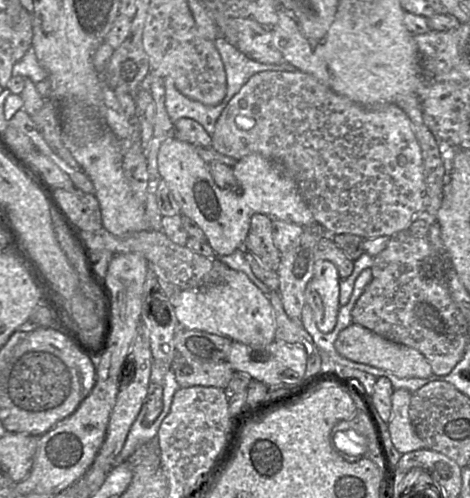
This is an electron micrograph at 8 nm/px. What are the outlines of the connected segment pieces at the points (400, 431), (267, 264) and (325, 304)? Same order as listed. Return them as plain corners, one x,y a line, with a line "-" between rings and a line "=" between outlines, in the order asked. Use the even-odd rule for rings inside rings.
404,388
394,390
391,396
391,417
387,425
391,441
401,454
425,448
409,417
411,396
412,393
=
260,213
252,215
243,248
251,252
264,268
272,271
278,270
281,252
273,241
272,218
=
317,260
314,275
305,290
305,301
311,307
318,329
331,332
337,322
340,276
337,267
328,260

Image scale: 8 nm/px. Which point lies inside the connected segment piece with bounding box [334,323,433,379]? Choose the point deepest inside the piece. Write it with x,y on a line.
356,343

